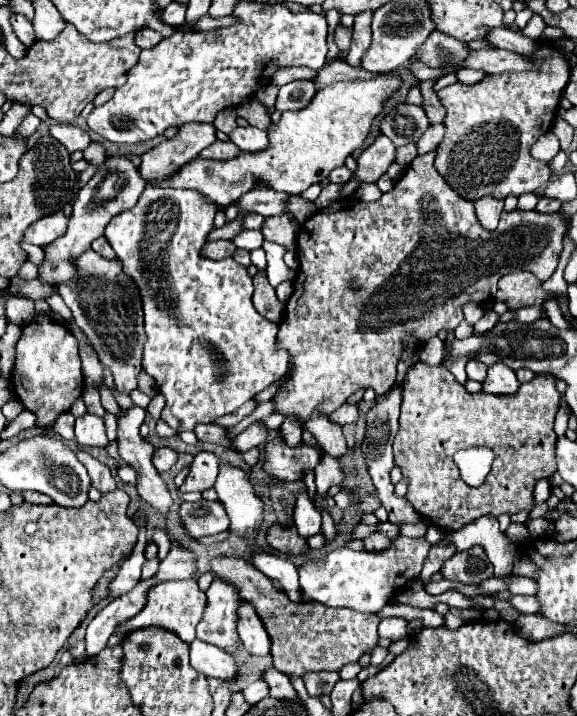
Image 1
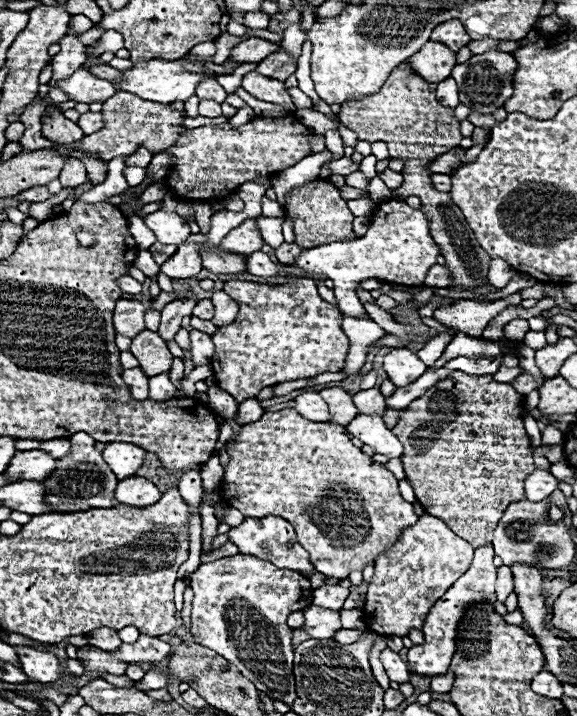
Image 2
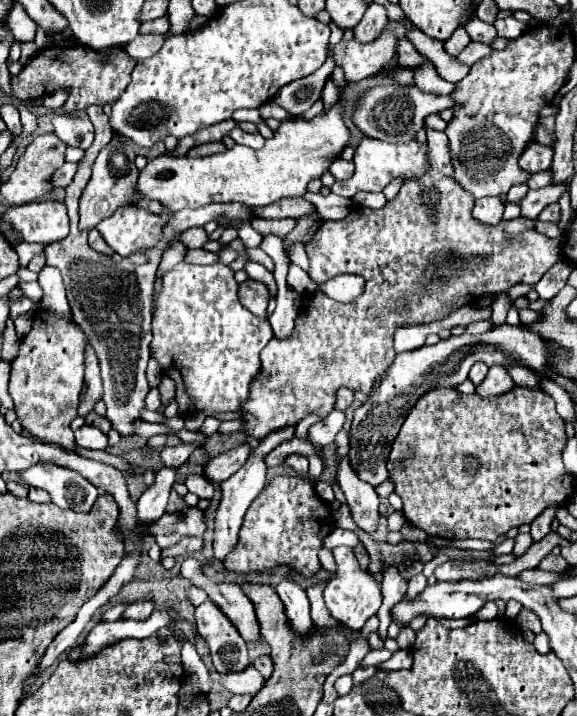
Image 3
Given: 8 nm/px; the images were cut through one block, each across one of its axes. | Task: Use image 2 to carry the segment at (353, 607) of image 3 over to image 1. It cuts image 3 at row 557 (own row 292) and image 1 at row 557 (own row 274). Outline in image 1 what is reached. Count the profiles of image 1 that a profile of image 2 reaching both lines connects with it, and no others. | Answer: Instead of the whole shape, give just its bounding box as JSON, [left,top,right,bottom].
[298,536,430,614]

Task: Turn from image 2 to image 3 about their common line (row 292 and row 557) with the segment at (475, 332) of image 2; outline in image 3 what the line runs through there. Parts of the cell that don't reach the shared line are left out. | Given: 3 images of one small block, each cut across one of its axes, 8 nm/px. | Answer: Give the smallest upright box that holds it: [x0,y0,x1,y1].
[512,534,532,558]

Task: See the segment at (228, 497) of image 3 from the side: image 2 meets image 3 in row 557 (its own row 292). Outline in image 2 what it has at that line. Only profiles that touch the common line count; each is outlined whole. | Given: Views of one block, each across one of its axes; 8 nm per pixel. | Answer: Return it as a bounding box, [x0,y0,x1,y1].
[212,290,238,326]

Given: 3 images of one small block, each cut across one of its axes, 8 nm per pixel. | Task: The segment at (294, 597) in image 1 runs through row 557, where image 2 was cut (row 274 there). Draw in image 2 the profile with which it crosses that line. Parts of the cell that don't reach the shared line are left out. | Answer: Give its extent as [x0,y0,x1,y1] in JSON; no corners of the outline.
[246,250,280,278]

